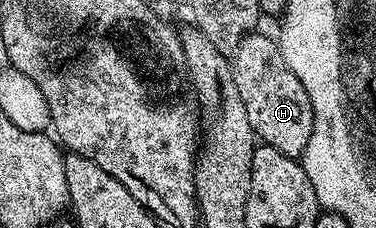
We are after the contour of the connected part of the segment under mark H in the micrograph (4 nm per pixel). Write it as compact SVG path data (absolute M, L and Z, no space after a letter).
M260 33L246 35L234 52L231 67L236 89L255 137L261 143L280 150L280 154L298 158L308 146L314 112L303 83L284 62L277 41L271 35L268 37Z

